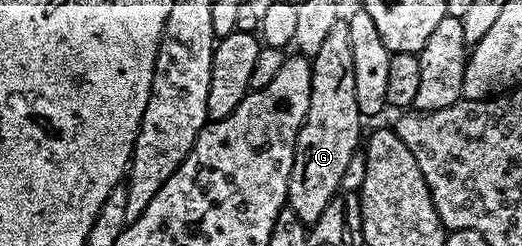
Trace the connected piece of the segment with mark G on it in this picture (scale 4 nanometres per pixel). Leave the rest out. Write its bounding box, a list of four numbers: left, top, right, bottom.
[287,21,362,225]

